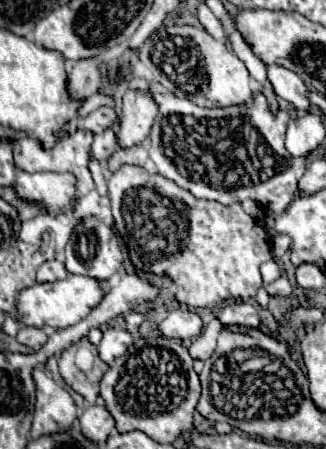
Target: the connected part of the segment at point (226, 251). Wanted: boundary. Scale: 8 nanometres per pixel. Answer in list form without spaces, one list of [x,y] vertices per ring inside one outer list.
[[[123,165],[117,173],[109,175],[107,187],[115,217],[115,229],[127,245],[133,267],[141,273],[167,275],[177,285],[175,299],[179,303],[185,303],[191,309],[209,307],[215,311],[229,297],[249,299],[257,293],[259,287],[263,287],[259,265],[271,257],[267,231],[265,227],[257,225],[255,219],[251,219],[239,203],[227,207],[215,201],[195,199],[189,195],[191,191],[179,187],[177,183],[171,183],[161,175],[153,175],[143,167],[131,165]]]

